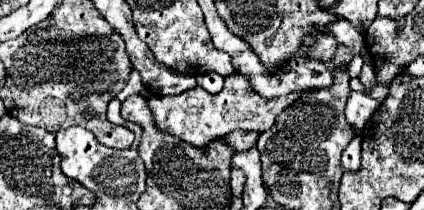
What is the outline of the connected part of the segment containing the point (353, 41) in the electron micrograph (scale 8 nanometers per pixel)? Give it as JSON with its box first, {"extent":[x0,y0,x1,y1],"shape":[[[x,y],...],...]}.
{"extent":[329,18,363,66],"shape":[[[339,18],[335,24],[329,24],[329,32],[335,34],[337,40],[337,54],[333,58],[337,60],[337,66],[347,66],[353,56],[357,56],[363,50],[363,36],[343,18]]]}

